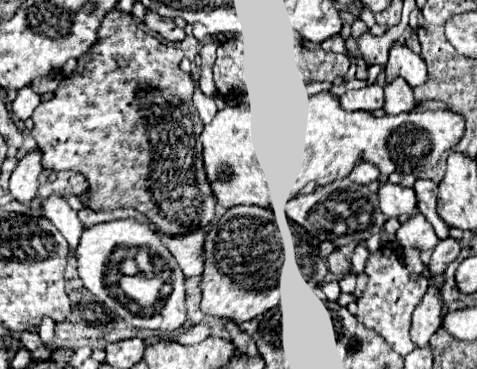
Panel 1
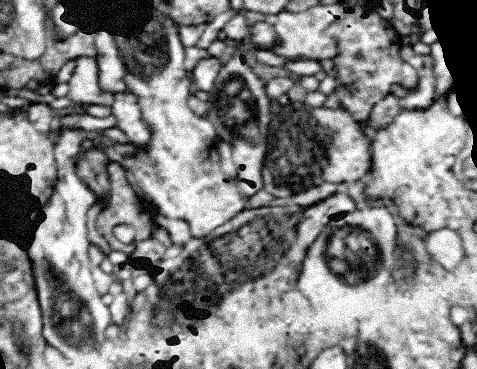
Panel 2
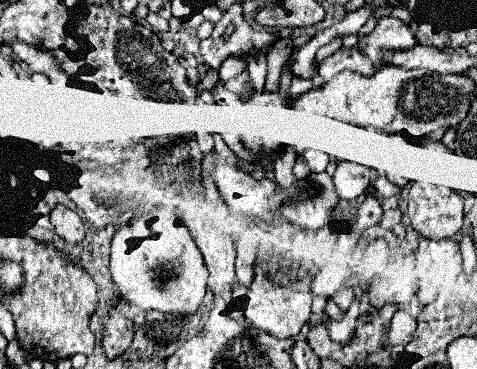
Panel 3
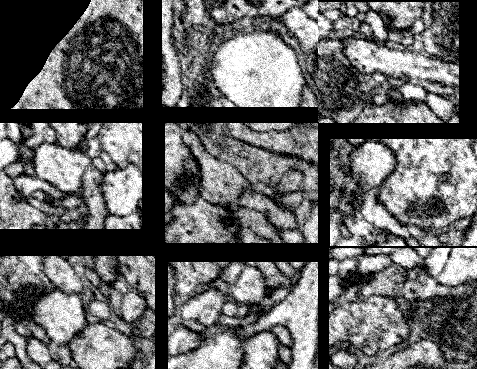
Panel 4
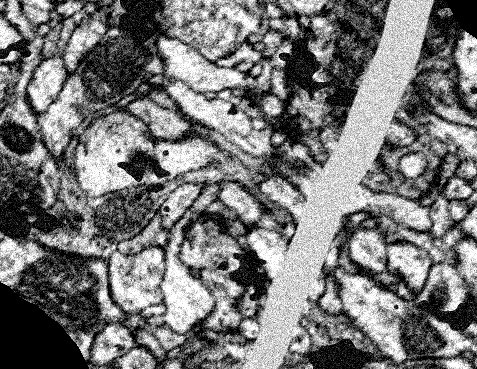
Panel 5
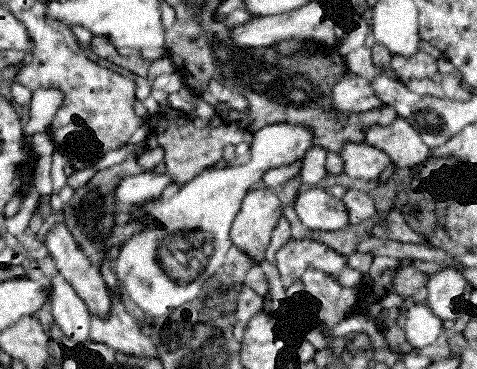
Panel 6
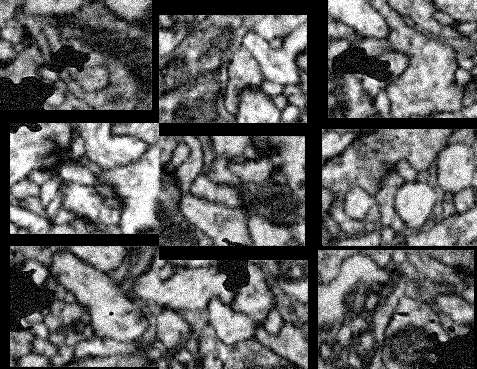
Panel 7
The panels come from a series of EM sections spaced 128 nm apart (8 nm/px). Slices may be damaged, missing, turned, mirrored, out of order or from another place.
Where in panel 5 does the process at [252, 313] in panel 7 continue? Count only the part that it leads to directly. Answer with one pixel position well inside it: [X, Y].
[91, 32]

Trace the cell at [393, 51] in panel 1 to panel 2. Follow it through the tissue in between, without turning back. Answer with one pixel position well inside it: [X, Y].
[85, 87]

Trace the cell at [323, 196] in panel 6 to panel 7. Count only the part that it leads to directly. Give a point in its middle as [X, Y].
[462, 313]

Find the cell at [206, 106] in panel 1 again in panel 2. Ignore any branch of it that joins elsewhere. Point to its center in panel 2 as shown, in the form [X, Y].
[179, 231]

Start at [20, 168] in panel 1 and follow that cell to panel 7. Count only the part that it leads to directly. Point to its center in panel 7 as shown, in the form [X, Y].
[231, 328]

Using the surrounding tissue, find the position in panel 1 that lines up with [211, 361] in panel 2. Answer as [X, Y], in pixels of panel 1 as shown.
[77, 88]

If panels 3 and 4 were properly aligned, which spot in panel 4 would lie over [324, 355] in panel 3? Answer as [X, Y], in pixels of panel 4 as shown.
[71, 143]

